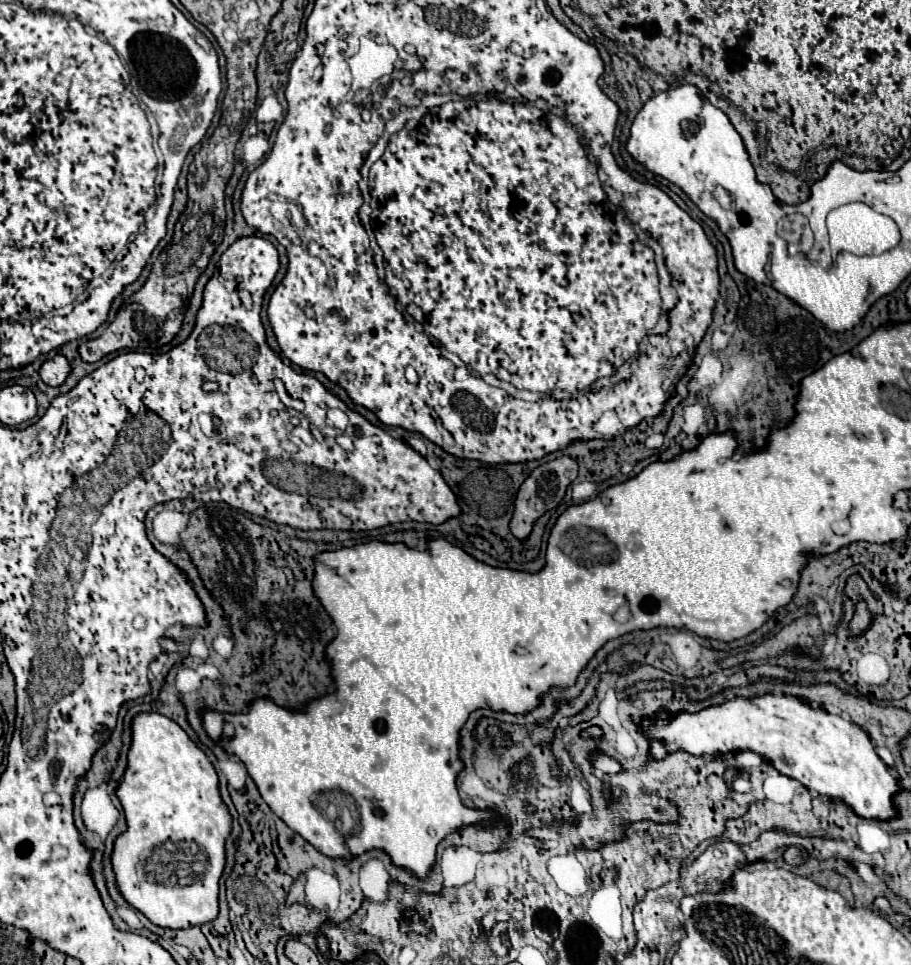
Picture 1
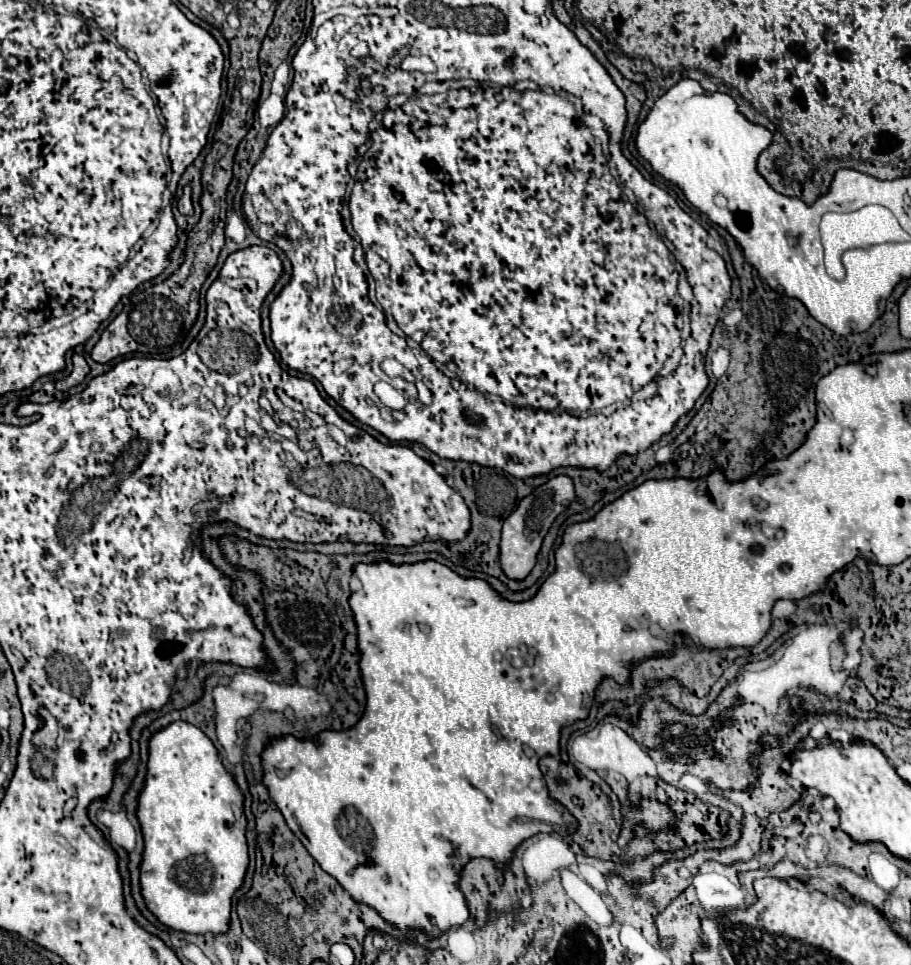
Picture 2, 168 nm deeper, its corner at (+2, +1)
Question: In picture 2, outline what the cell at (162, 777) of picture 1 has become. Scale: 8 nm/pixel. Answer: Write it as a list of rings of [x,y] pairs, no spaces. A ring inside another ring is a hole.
[[[172,722],[152,736],[138,820],[144,834],[140,884],[150,912],[180,932],[228,932],[232,896],[244,884],[250,862],[244,796],[224,768],[216,746],[200,728]]]

